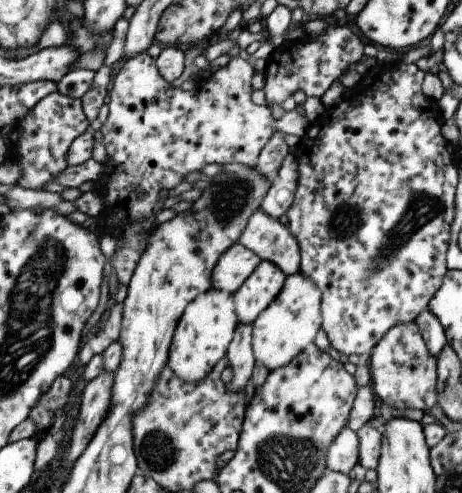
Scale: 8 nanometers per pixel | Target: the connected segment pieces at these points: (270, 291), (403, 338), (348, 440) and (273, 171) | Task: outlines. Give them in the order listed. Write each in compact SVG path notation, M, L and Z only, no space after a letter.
M268 261L258 264L241 288L233 294L239 322L252 324L278 296L286 277L277 264Z
M416 322L399 324L386 332L378 341L378 344L371 350L368 365L374 392L378 400L385 402L388 406L392 406L396 410L418 408L418 410L423 410L425 413L428 413L430 408L438 406L437 358L428 350Z
M342 429L327 452L326 468L348 475L359 464L359 438L356 431Z
M274 132L266 146L260 151L254 167L261 175L272 182L278 174L284 157L290 152L289 144L284 141L285 132Z

